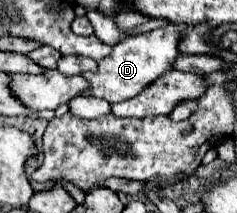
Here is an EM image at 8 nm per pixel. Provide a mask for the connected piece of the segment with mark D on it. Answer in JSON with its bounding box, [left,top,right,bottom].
[82,24,180,104]

